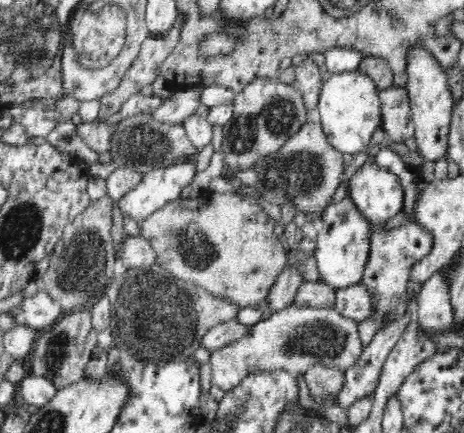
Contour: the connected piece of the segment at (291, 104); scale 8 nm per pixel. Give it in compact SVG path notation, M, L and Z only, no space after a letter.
M278 74L251 80L231 102L233 113L223 124L227 173L236 167L247 167L257 158L277 151L290 133L306 122L303 96L295 84L288 84Z

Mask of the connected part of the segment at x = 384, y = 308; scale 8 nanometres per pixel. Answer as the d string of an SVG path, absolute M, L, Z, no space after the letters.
M404 221L401 226L388 232L383 232L379 226L374 226L372 253L366 266L363 281L378 293L380 312L382 316L390 311L388 319L401 313L406 306L402 301L402 292L406 291L411 269L424 258L434 253L435 235L432 230L422 224Z

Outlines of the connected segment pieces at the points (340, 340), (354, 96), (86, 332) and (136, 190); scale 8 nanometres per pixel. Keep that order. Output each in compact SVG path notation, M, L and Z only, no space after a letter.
M293 302L254 326L253 336L214 352L210 358L212 380L224 391L238 386L244 375L258 369L282 368L293 376L302 374L308 365L322 361L343 373L363 357L365 348L360 323L342 316L336 308L298 307Z
M358 70L331 73L323 83L318 104L326 138L349 157L367 146L382 121L382 101L374 79Z
M81 307L67 312L49 330L40 333L26 360L30 373L50 379L58 389L79 381L86 375L86 366L92 360L92 350L98 346L99 334L92 324L92 310Z
M176 164L166 168L158 168L144 173L144 178L127 192L120 201L117 202L116 211L122 220L133 220L134 223L144 223L148 221L156 212L165 208L170 202L180 197L180 191L185 184L194 176L194 165Z

